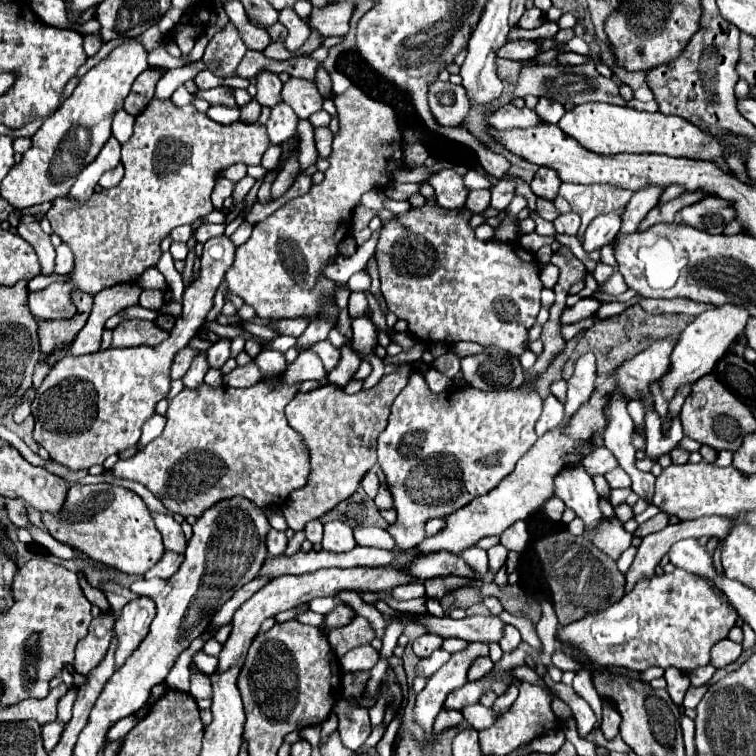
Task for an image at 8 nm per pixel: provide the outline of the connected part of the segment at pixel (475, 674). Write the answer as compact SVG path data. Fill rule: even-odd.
M479 656L471 668L469 668L469 674L467 674L467 680L473 682L473 680L479 680L481 676L485 676L485 672L489 672L489 668L493 668L493 662L489 656Z

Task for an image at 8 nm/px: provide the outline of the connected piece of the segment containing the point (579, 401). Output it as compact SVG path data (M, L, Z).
M583 354L575 362L575 372L567 380L567 398L565 398L565 418L561 424L567 424L583 404L589 402L593 390L595 390L595 356L593 354Z

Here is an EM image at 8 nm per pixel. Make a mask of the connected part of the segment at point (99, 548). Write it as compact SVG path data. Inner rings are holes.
M73 484L61 516L43 516L43 522L59 542L127 574L145 574L165 552L161 532L157 530L147 504L135 492L115 484Z

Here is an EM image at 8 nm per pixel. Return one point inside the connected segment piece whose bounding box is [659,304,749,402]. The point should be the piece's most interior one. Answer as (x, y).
(704, 341)

